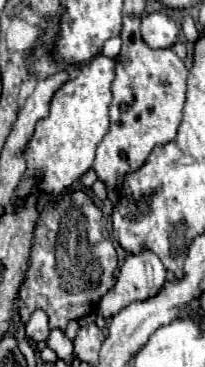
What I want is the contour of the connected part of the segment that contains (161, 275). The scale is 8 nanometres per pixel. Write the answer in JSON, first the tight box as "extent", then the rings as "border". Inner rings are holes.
{"extent":[97,250,167,318],"border":[[[151,250],[131,254],[121,266],[119,278],[111,288],[111,292],[107,292],[101,298],[97,314],[101,314],[103,318],[111,318],[121,308],[129,306],[135,300],[147,300],[157,296],[165,282],[167,282],[167,270]]]}

